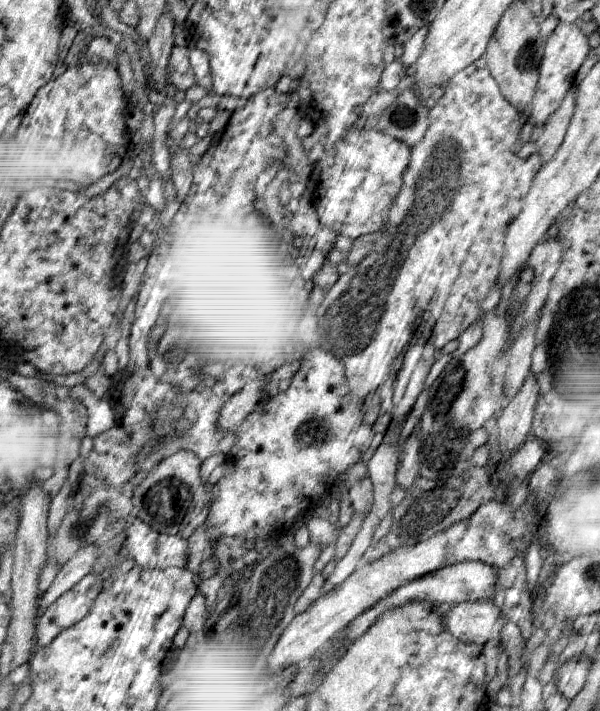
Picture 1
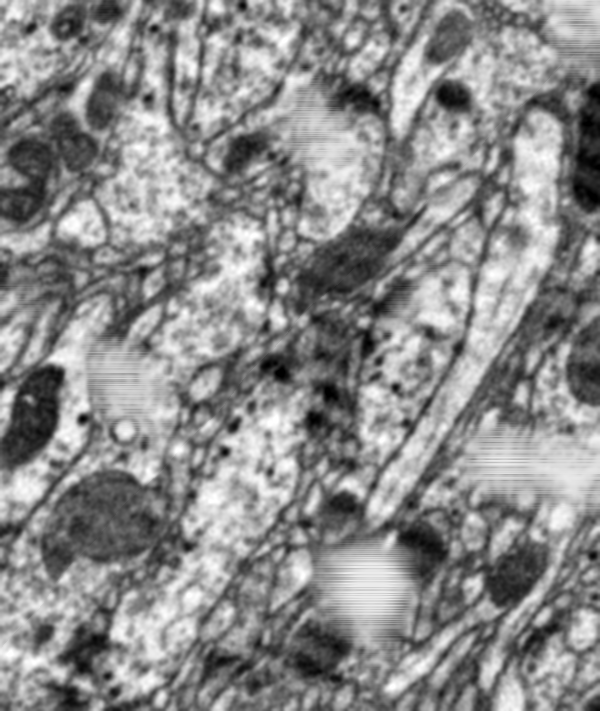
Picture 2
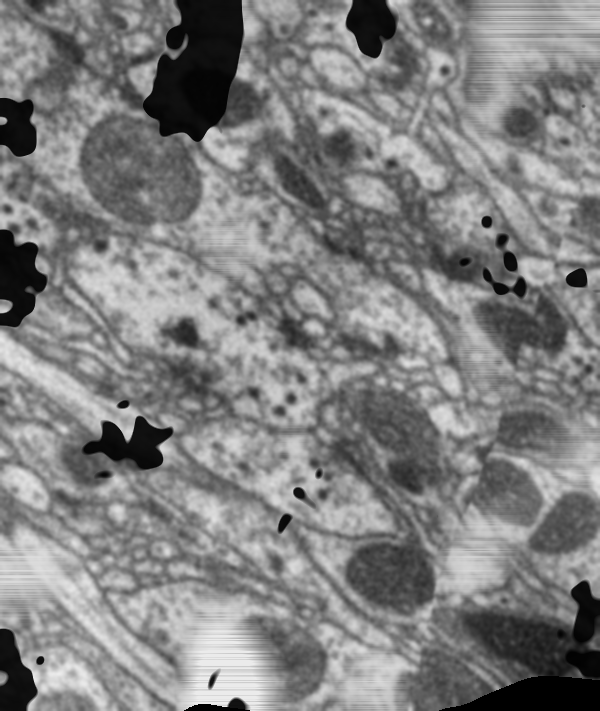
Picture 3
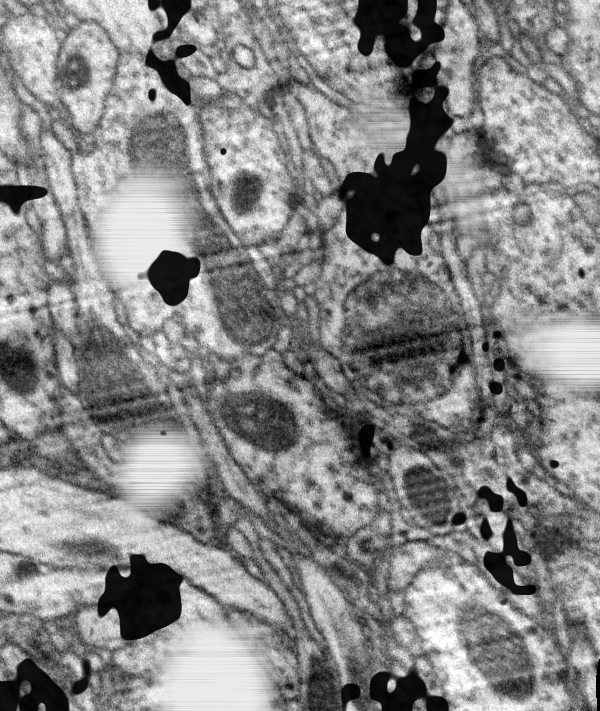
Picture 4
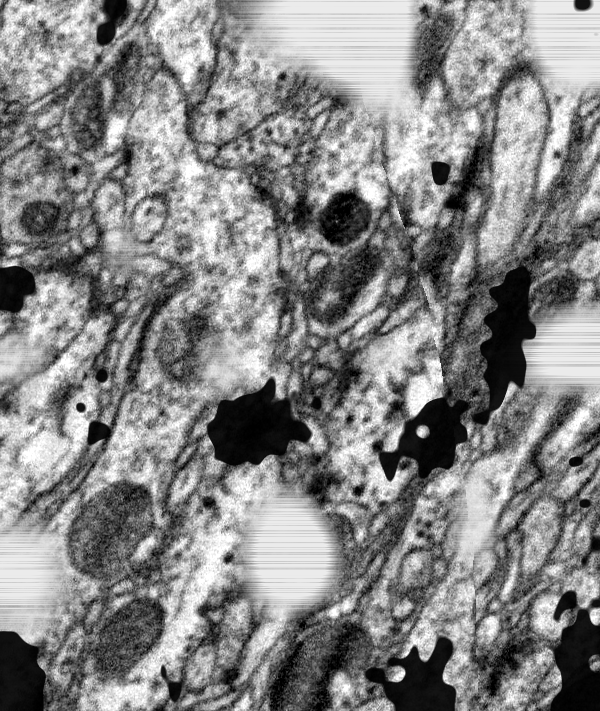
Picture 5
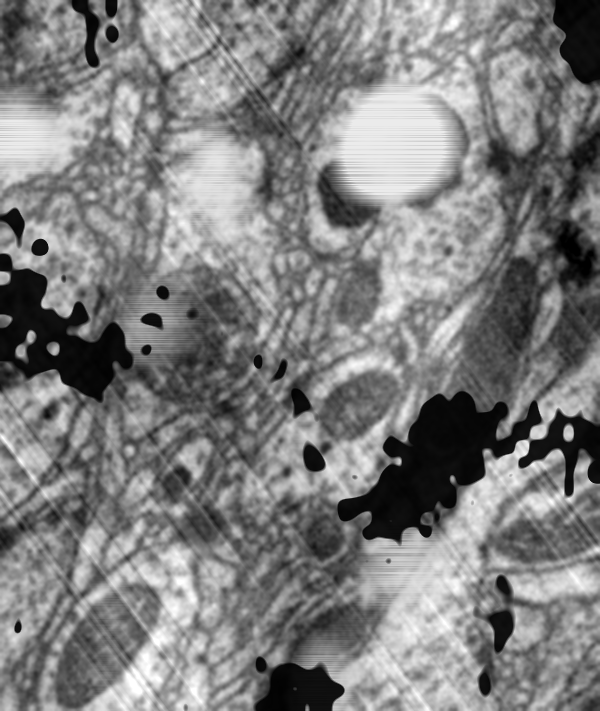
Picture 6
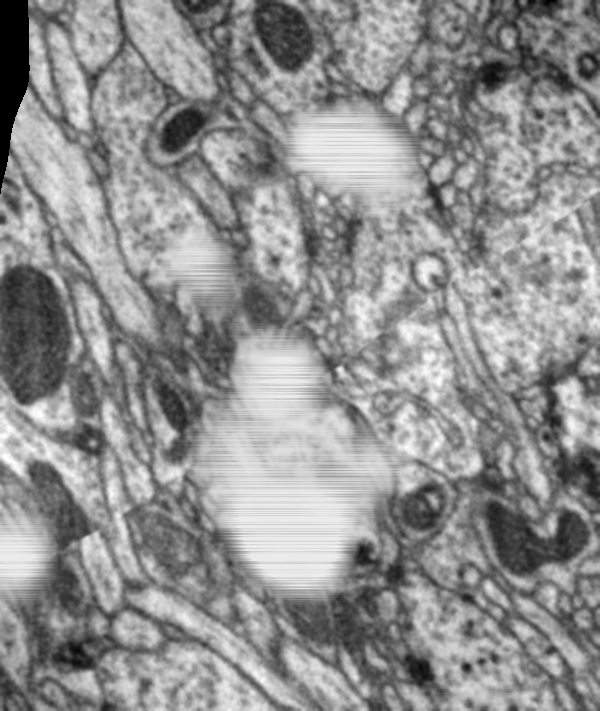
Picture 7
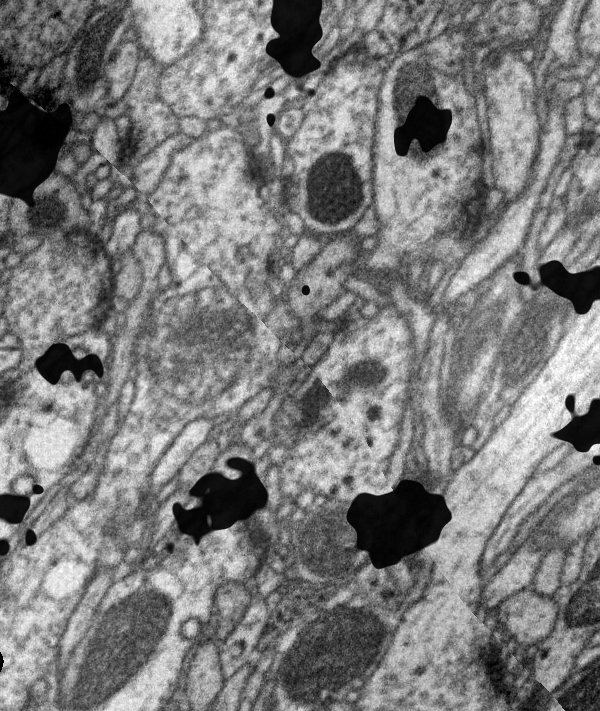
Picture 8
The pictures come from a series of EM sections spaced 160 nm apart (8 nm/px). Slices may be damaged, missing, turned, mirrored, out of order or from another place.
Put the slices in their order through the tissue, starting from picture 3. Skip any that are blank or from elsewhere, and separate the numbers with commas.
3, 2, 5, 8, 6, 4, 1, 7

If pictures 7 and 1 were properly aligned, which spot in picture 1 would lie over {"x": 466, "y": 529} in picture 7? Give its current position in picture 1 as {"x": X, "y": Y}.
{"x": 117, "y": 519}

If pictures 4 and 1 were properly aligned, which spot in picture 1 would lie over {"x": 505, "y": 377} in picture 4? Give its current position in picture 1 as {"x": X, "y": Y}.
{"x": 94, "y": 377}

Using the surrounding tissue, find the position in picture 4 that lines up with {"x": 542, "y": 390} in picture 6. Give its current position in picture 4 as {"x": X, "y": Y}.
{"x": 57, "y": 390}

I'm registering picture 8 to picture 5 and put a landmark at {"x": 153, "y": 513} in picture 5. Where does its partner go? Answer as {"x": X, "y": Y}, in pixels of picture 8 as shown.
{"x": 159, "y": 506}

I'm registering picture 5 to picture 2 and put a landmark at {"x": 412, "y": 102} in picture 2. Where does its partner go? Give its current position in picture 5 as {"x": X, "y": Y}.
{"x": 422, "y": 72}

